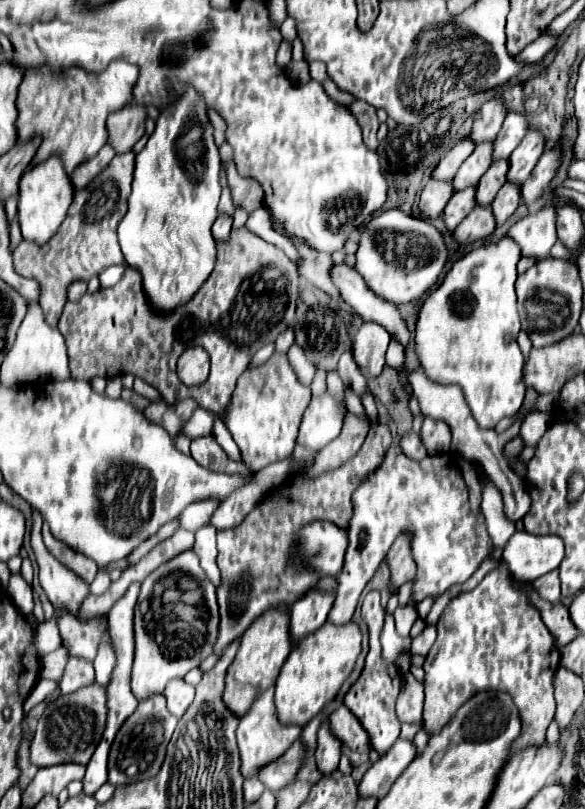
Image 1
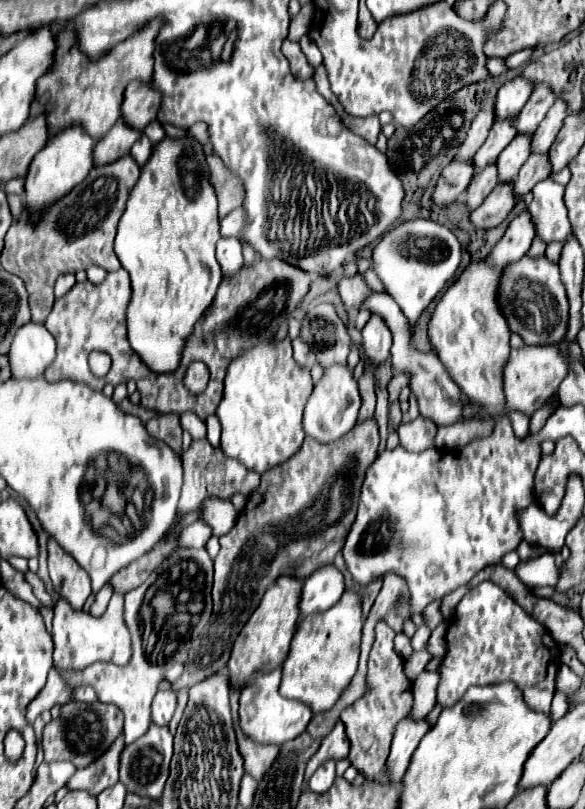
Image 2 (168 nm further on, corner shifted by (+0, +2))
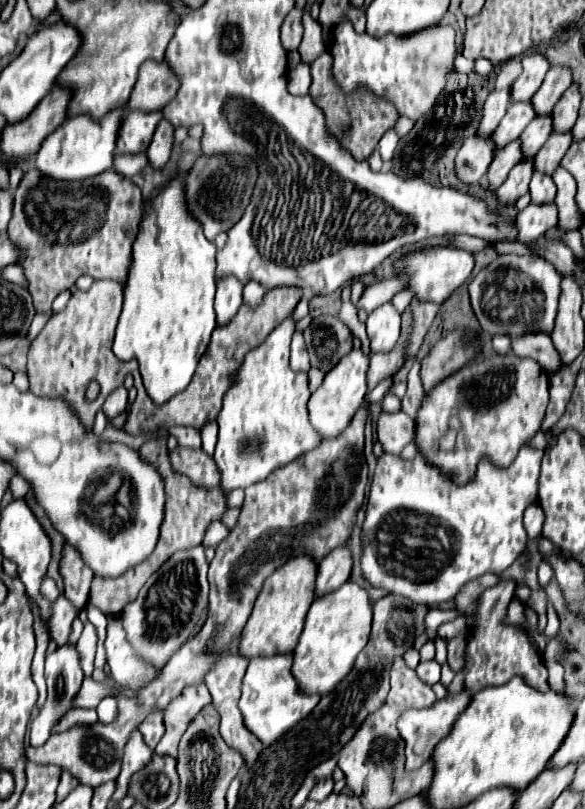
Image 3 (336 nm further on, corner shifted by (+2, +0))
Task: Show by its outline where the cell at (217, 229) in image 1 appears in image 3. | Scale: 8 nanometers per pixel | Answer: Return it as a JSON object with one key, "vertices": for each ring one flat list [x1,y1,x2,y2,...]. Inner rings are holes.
{"vertices":[[223,278,217,282,217,296,215,296,215,314,217,326,225,326,237,314,241,306,241,292,243,284,237,278]]}

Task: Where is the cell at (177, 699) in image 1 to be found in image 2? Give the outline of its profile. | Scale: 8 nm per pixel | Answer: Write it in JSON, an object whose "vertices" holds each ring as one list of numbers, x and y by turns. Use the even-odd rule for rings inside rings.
{"vertices":[[167,688,167,690,161,690,155,694,153,712,151,712,151,718,155,724,159,724,159,726,169,724,173,712,175,712,175,700,177,700,177,692,173,688]]}

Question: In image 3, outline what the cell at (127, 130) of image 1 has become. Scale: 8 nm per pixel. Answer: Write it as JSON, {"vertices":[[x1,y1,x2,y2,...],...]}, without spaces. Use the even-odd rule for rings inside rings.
{"vertices":[[145,62,127,106,143,112,163,110,175,98,177,86,181,86,179,78,165,66,165,62]]}

